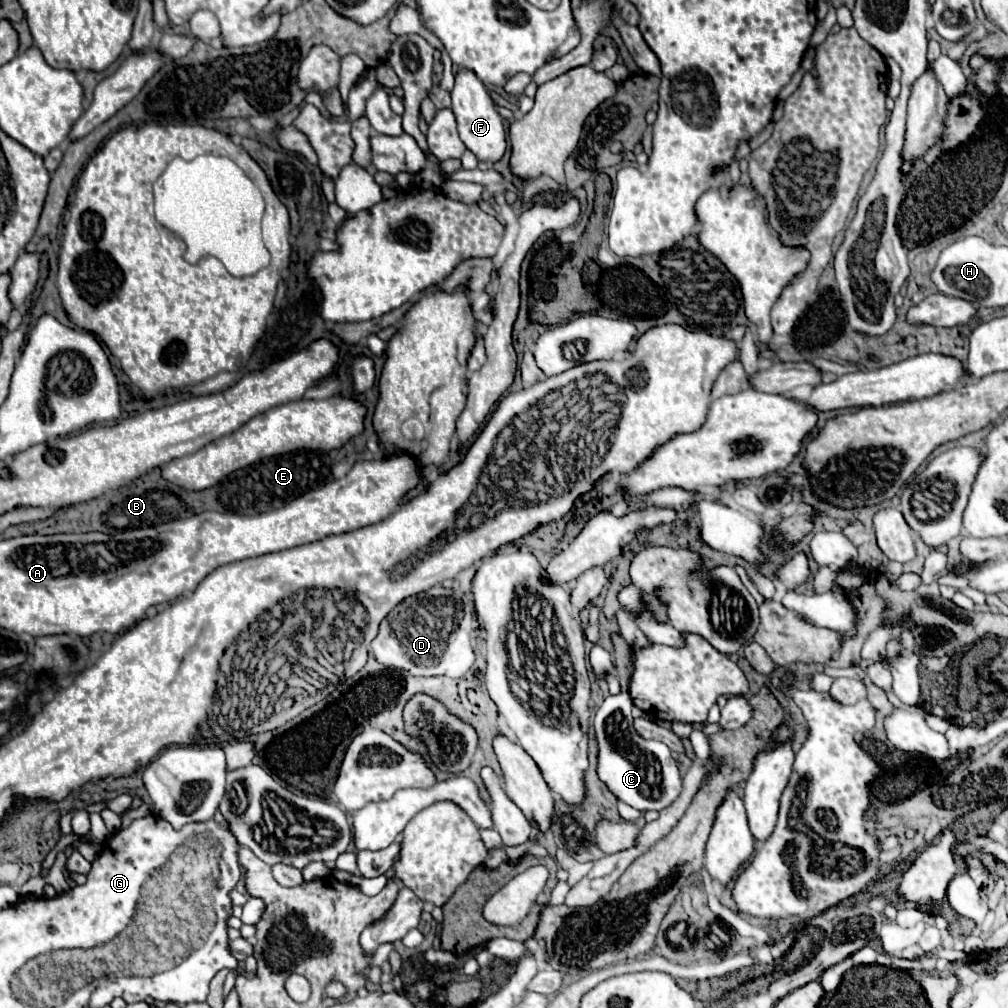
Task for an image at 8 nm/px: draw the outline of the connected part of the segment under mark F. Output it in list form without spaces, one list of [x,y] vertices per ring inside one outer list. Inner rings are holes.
[[[460,69],[456,73],[456,85],[452,91],[452,111],[454,111],[456,121],[458,121],[460,139],[480,161],[496,163],[504,157],[504,153],[506,153],[506,129],[504,129],[502,117],[498,115],[486,87],[472,71]]]

